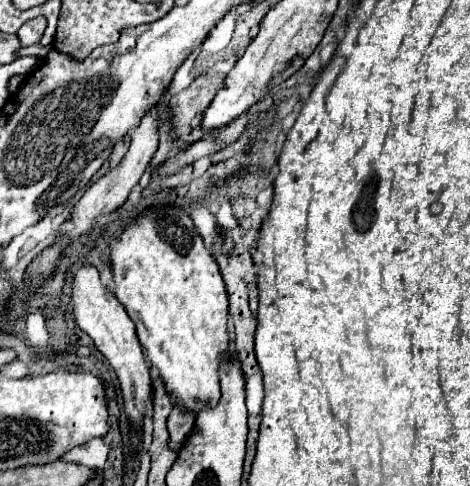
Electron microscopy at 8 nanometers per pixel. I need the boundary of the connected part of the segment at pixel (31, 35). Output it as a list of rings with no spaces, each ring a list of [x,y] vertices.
[[[42,16],[30,20],[28,24],[24,24],[24,26],[18,30],[18,38],[20,38],[22,46],[40,44],[40,38],[42,38],[42,34],[44,34],[44,28],[46,28],[46,20],[44,20]]]

